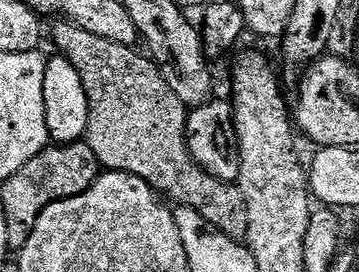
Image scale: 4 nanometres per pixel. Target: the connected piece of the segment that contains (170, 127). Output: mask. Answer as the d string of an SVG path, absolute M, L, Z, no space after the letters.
M59 21L55 28L50 28L49 39L55 42L60 56L65 57L81 75L81 85L85 85L85 97L89 101L89 125L85 142L97 157L100 168L121 173L133 173L141 177L160 196L166 197L172 204L181 207L192 207L209 225L221 229L230 239L242 240L247 234L247 210L238 186L225 181L217 181L217 177L209 177L205 169L193 161L187 148L187 108L173 89L165 85L165 77L161 77L158 67L146 54L135 47L117 45L113 41L105 41L93 33L85 33L85 29L74 23Z

